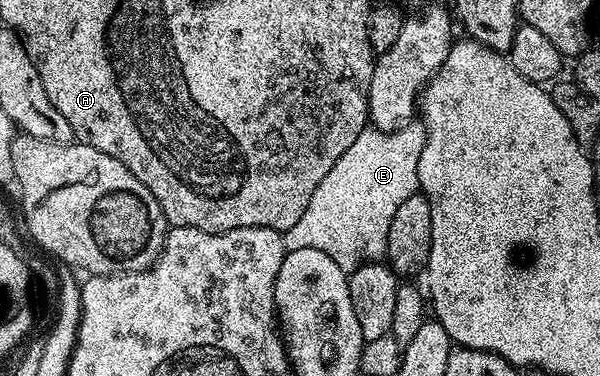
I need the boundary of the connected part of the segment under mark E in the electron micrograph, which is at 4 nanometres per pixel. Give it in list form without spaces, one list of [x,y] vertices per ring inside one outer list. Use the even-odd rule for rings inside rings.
[[[374,125],[364,127],[357,141],[341,153],[341,161],[325,173],[325,181],[313,189],[301,221],[282,232],[284,252],[321,249],[348,273],[364,263],[382,260],[397,208],[419,191],[417,165],[426,143],[427,133],[419,125],[404,125],[398,131],[381,131]]]

